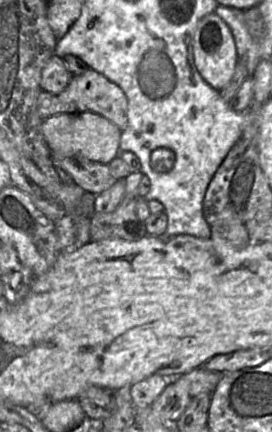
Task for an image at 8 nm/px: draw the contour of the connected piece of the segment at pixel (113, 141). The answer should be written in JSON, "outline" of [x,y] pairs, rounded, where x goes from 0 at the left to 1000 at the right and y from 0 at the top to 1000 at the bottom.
{"outline":[[[346,259],[228,262],[158,278],[151,303],[188,361],[305,361],[335,373],[401,380],[438,361],[445,301],[397,275]]]}

